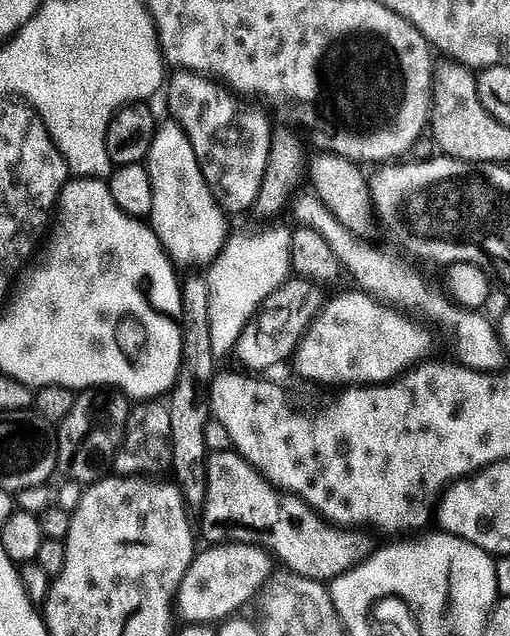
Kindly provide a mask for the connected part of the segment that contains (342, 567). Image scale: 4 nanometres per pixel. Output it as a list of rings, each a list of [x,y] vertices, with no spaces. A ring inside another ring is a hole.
[[[277,491],[273,499],[277,499],[277,511],[281,511],[281,519],[285,519],[285,523],[289,523],[293,531],[297,531],[301,547],[305,547],[305,559],[309,559],[309,571],[300,571],[298,578],[310,582],[329,583],[329,580],[343,574],[353,565],[363,562],[370,555],[371,545],[359,536],[362,534],[341,532],[336,526],[326,523],[324,518],[300,496]]]

